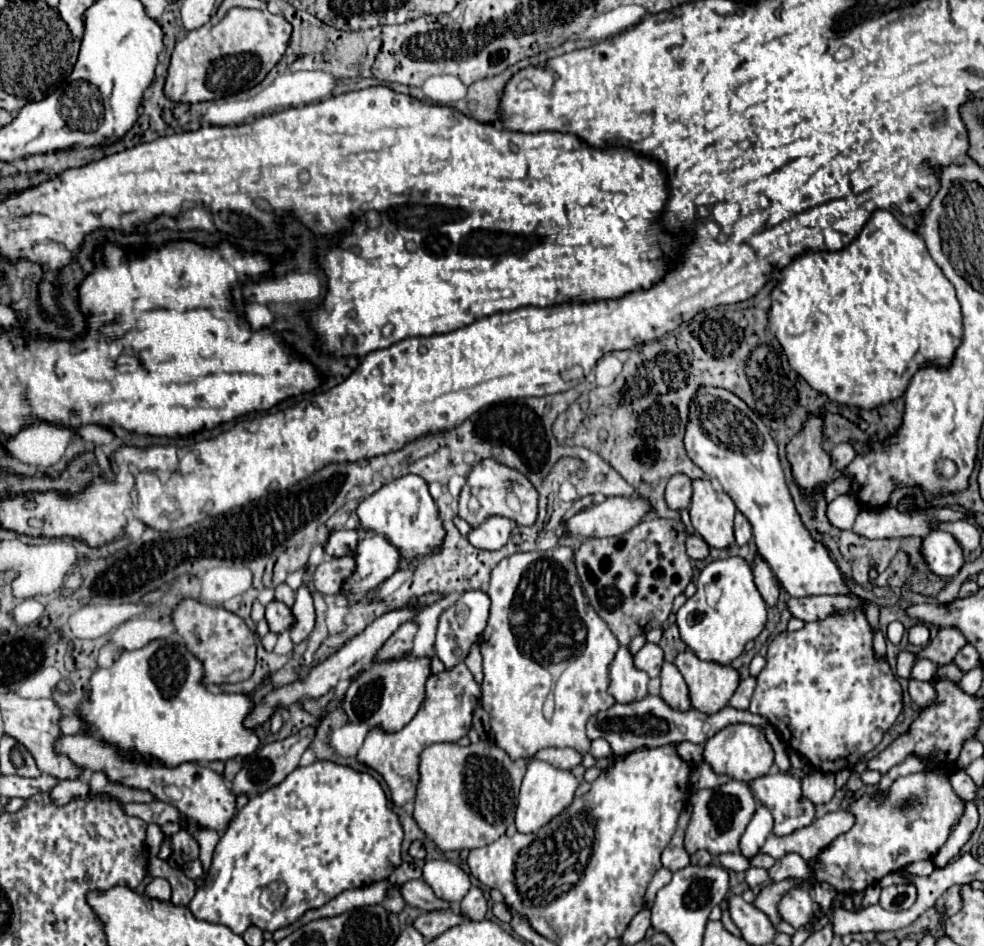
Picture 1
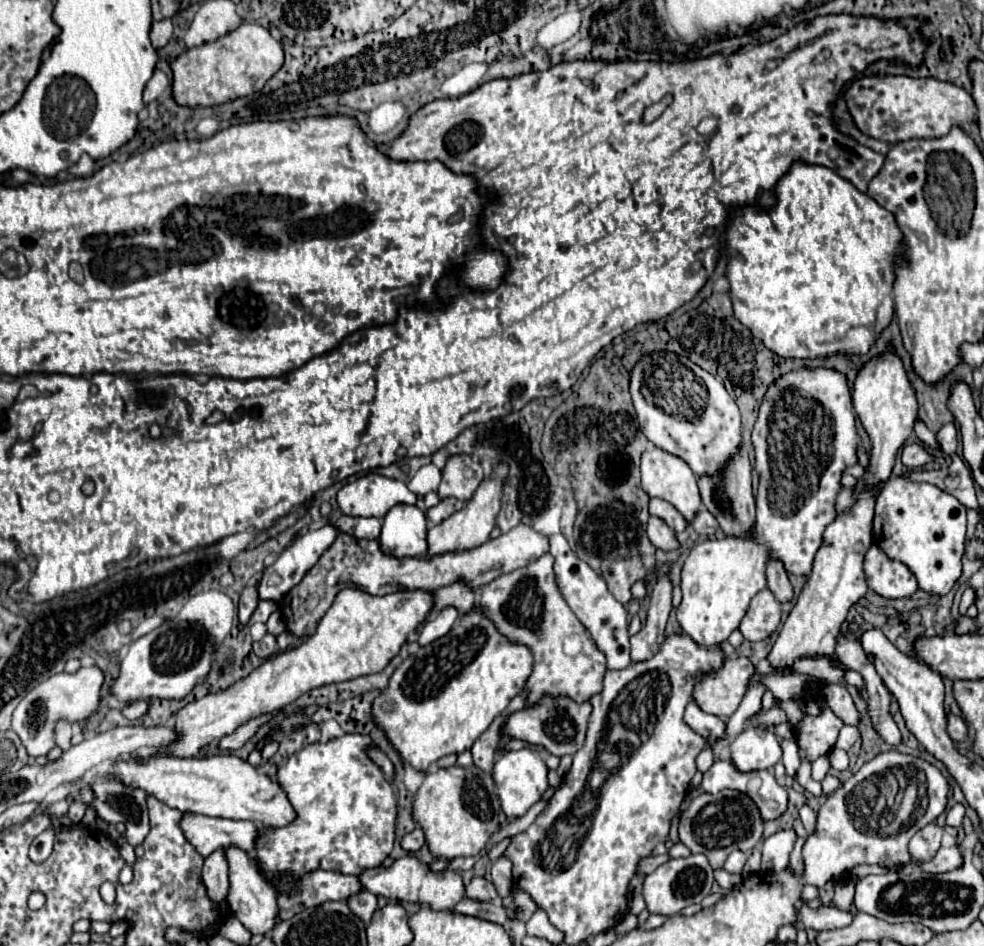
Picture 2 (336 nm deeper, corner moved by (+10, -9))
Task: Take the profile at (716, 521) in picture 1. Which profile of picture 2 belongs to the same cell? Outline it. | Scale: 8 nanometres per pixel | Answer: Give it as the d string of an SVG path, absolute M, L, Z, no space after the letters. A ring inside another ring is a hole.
M648 447L642 453L640 459L640 473L642 473L642 483L640 487L648 493L648 497L660 497L666 499L668 503L672 503L688 521L690 517L694 517L694 513L700 509L702 501L700 501L700 493L698 493L698 485L696 485L696 475L692 473L692 469L686 465L686 461L682 461L680 457L660 449L660 447Z

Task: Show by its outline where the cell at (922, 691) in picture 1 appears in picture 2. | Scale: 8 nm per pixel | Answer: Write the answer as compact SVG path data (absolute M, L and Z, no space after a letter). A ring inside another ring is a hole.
M950 715L948 717L948 735L956 743L966 741L968 739L968 725L966 725L966 721L962 721L962 717Z

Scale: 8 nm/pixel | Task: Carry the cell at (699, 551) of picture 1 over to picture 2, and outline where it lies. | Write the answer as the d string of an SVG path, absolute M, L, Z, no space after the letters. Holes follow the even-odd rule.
M650 515L650 521L648 521L648 537L650 537L652 545L658 547L658 549L662 549L662 551L678 549L678 541L676 541L674 531L660 517Z

